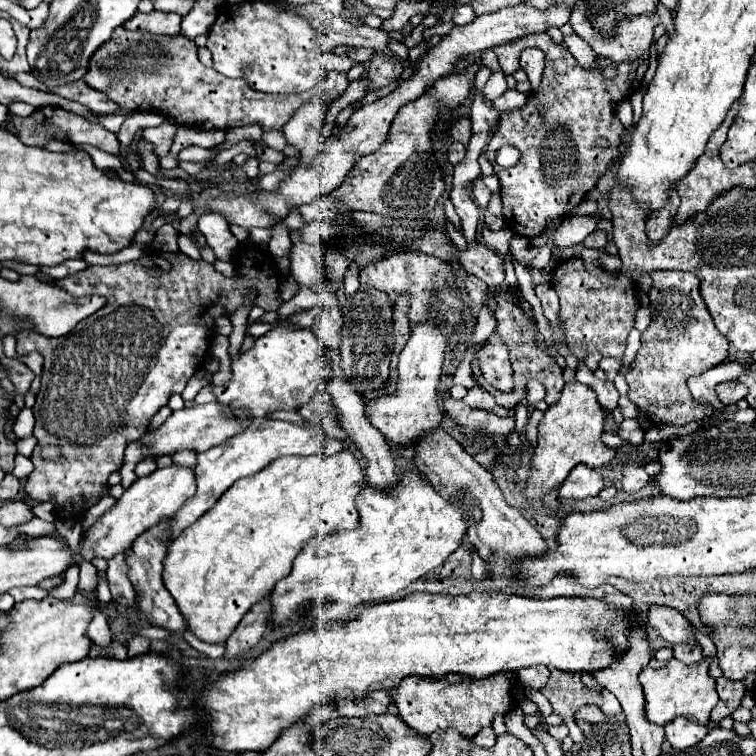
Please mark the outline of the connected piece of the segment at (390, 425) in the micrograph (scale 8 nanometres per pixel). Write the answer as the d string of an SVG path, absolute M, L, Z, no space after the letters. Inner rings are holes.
M431 304L427 316L413 326L411 338L399 356L397 392L393 396L369 400L365 404L369 422L393 444L409 446L415 438L435 430L443 422L443 406L437 402L437 382L443 374L443 362L451 346L451 336L443 332L445 324L443 312Z

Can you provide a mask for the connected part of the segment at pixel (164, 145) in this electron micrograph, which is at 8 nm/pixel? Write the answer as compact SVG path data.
M165 120L165 122L163 122L161 126L157 126L157 128L145 128L145 130L141 132L141 140L153 144L153 152L155 152L157 156L165 156L165 154L169 154L169 148L171 148L171 144L173 144L175 130L177 130L177 126L175 126L173 122L169 122L169 120Z

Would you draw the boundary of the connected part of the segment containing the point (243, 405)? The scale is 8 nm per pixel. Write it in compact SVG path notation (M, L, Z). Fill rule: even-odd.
M275 328L257 338L253 348L243 352L231 364L231 370L231 382L213 388L217 400L231 406L231 414L263 418L273 410L297 410L307 404L319 390L319 382L321 388L327 386L331 376L331 360L313 328Z

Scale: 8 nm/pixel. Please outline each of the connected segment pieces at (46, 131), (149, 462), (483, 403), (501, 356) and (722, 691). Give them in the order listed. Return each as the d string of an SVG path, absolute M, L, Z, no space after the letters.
M55 106L37 108L27 118L11 114L11 122L15 124L17 138L27 146L45 146L49 140L63 140L63 142L69 142L69 144L75 144L75 146L89 144L89 146L101 148L105 152L111 152L113 156L119 156L119 142L117 142L115 134L111 134L109 130L105 130L105 128L101 128L97 124L91 124L91 122L79 118L73 112L67 112L67 110L61 110L61 108L55 108Z
M149 456L149 458L145 458L145 460L141 460L141 462L137 464L135 474L137 474L137 476L147 476L147 474L151 474L155 468L157 468L157 458L155 458L155 456Z
M478 384L468 390L462 401L472 408L492 410L494 414L501 417L515 416L515 409L506 409L498 406L494 397Z
M499 338L487 340L487 346L483 346L483 350L479 352L479 360L481 360L481 372L491 386L503 392L509 392L513 388L511 362L507 356L507 348L501 344Z
M721 676L716 680L716 690L719 695L719 704L713 708L713 722L719 722L725 716L731 716L745 694L745 686L737 680L729 680Z

